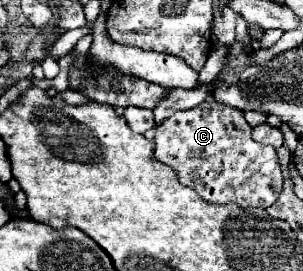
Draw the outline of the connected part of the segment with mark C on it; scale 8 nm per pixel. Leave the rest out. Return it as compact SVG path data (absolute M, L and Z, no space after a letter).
M202 102L190 110L178 110L162 124L156 126L154 138L154 156L162 164L170 166L180 184L194 188L210 204L230 204L270 208L276 202L276 196L282 192L282 168L272 146L262 146L250 138L250 124L244 120L244 114L232 106L220 102Z

